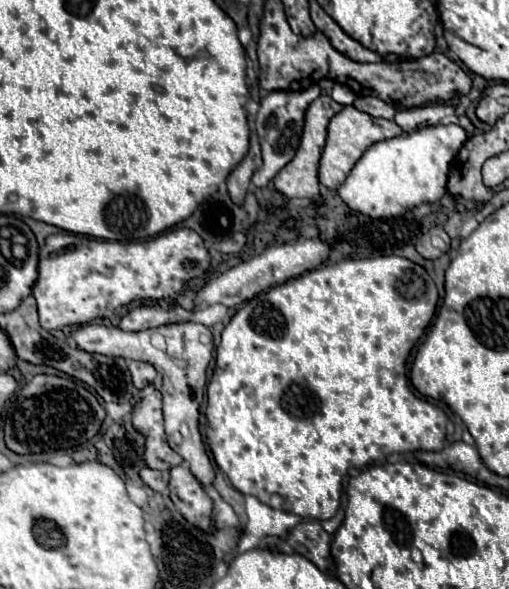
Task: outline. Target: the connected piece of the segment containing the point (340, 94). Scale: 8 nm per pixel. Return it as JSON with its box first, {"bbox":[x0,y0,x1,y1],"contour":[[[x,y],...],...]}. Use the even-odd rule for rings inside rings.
{"bbox":[331,83,356,106],"contour":[[[340,83],[334,84],[331,91],[331,97],[344,106],[352,105],[356,99],[355,93],[348,86]]]}

